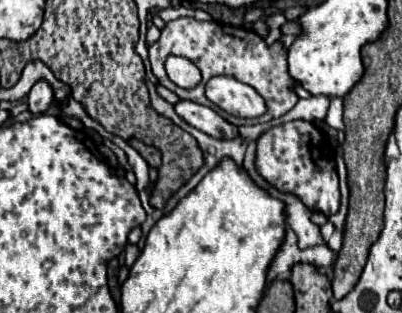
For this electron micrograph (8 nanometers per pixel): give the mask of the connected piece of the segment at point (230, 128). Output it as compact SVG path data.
M181 101L175 105L175 111L187 123L191 123L199 131L203 131L215 139L237 139L241 135L233 123L229 123L227 119L217 115L211 107L203 107L193 101Z

